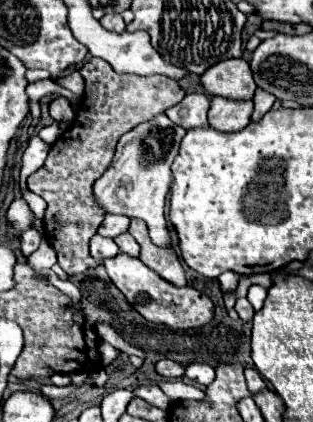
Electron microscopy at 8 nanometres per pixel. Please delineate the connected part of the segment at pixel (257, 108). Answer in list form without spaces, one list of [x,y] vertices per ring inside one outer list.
[[[256,90],[256,94],[254,94],[254,114],[252,114],[252,120],[254,122],[258,122],[258,120],[262,120],[262,116],[272,108],[272,104],[276,102],[276,98],[272,96],[272,94],[268,94],[268,92],[264,92],[264,90]]]

